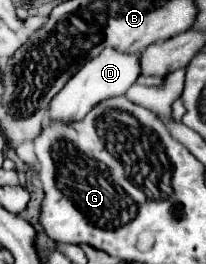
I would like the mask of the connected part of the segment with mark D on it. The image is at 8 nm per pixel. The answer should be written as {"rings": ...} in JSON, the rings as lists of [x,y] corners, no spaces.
{"rings":[[[106,48],[106,52],[100,52],[94,60],[86,62],[68,82],[66,86],[54,96],[50,104],[50,118],[62,120],[62,122],[72,122],[72,120],[82,120],[94,104],[102,102],[104,98],[124,94],[140,76],[140,64],[138,64],[138,54],[128,54],[128,52],[118,52],[116,48]]]}

